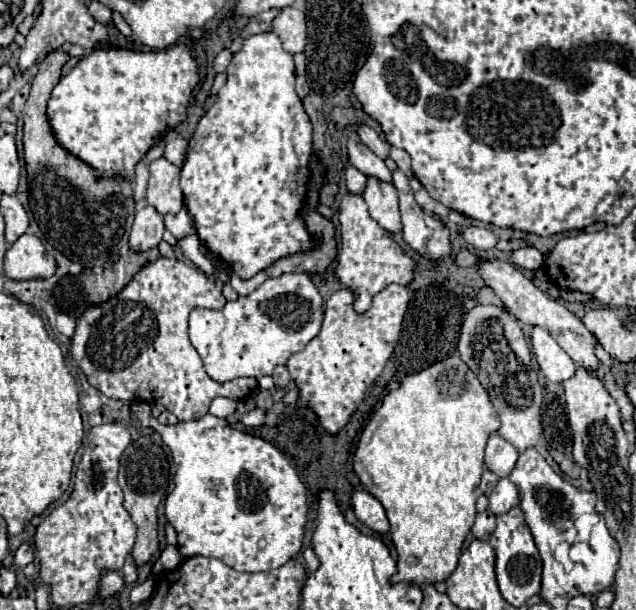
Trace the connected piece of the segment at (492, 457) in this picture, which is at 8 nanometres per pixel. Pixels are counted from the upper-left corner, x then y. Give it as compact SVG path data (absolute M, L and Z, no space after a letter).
M498 433L490 435L486 445L486 467L498 477L508 477L518 459L518 451L514 445L504 441Z

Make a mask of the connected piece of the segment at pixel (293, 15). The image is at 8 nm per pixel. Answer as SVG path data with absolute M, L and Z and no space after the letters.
M284 7L272 21L272 31L280 37L288 53L300 53L306 47L306 15L296 7Z

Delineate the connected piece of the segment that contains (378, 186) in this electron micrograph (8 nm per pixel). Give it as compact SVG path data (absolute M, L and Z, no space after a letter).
M368 177L368 185L362 197L368 205L372 219L376 219L382 229L386 229L388 233L402 231L398 193L392 183L384 183L384 181L378 181L376 177Z

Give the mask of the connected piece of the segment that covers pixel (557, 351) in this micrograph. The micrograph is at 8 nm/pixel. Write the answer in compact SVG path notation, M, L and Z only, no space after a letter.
M534 327L532 331L532 351L540 371L550 383L562 383L576 373L576 363L542 327Z

